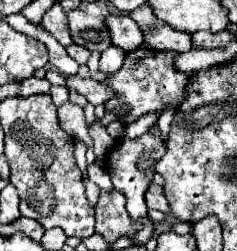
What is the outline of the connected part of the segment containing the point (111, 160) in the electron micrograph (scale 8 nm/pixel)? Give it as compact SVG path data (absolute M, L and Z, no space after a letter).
M153 129L145 131L141 137L137 139L117 139L117 145L111 147L111 151L105 155L105 169L113 181L113 187L123 191L123 195L127 197L127 211L131 215L131 219L141 219L147 215L147 205L145 205L145 191L147 187L153 183L153 175L155 175L155 163L165 155L167 147L165 141L161 139L159 133L155 133Z

